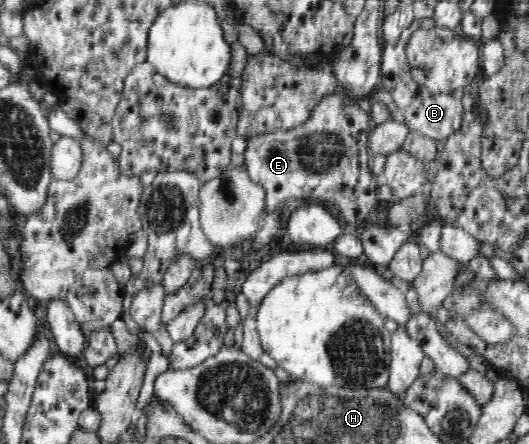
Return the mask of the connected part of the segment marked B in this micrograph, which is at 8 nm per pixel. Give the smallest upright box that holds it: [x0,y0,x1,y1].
[379,21,464,143]

